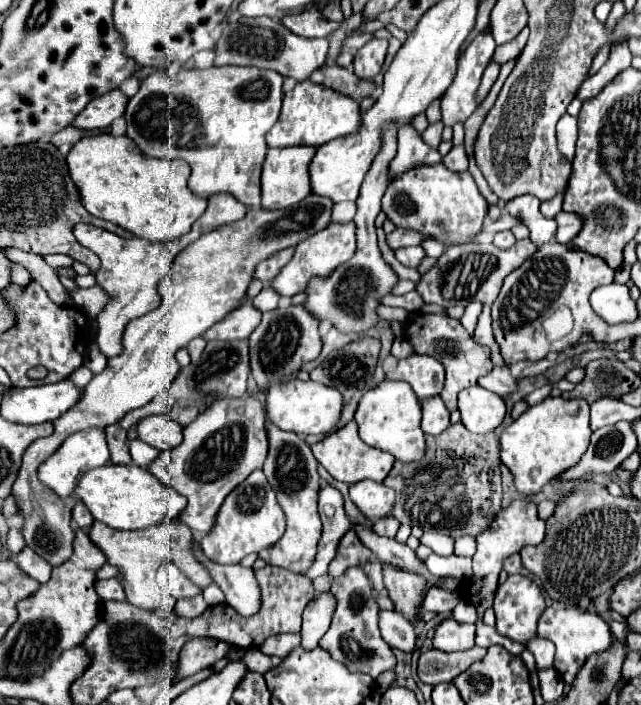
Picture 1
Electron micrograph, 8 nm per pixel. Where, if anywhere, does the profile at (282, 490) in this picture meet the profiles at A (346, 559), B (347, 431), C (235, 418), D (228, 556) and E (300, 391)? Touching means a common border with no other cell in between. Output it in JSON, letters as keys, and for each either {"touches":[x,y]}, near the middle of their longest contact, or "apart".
{"A":"apart","B":{"touches":[313,455]},"C":{"touches":[268,440]},"D":{"touches":[278,505]},"E":{"touches":[283,429]}}

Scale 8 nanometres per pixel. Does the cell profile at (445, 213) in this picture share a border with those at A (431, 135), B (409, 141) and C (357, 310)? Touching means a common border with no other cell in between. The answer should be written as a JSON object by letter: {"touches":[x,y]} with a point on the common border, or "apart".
{"A":"apart","B":{"touches":[413,167]},"C":{"touches":[383,194]}}

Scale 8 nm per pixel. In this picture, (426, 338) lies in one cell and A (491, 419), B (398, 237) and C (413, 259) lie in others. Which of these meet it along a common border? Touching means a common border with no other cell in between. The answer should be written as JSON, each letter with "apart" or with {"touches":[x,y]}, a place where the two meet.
{"A":{"touches":[460,392]},"B":"apart","C":"apart"}

